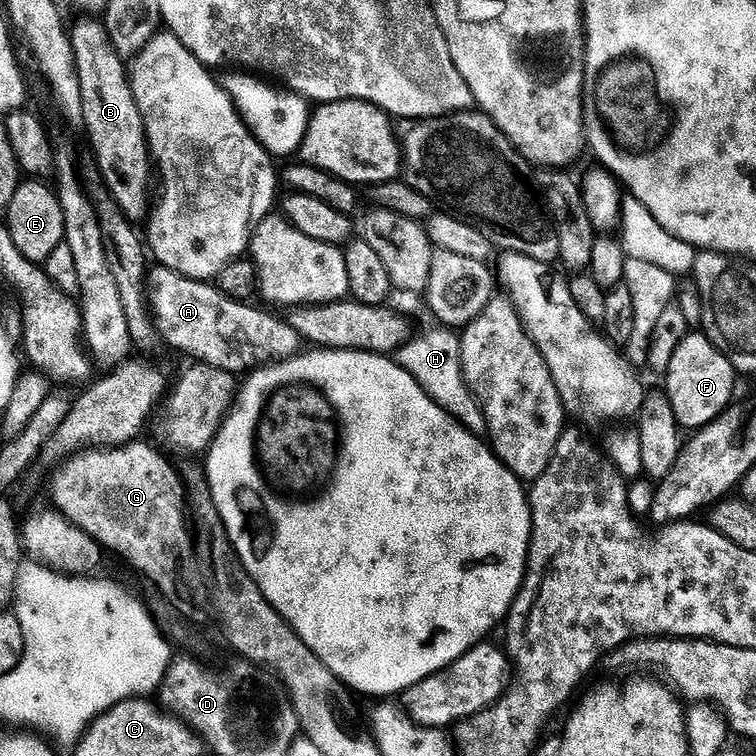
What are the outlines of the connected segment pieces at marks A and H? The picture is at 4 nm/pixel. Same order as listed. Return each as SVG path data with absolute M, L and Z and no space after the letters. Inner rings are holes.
M153 265L148 272L148 275L145 279L145 289L146 289L146 300L153 317L153 323L156 325L157 335L172 348L180 350L190 356L191 359L203 363L206 365L212 365L216 369L221 369L223 372L231 372L233 374L244 374L249 370L254 370L258 367L263 367L268 363L276 363L280 360L288 360L290 357L297 355L301 348L303 347L304 341L301 335L290 326L287 319L278 317L264 311L260 310L252 305L251 303L235 299L231 296L225 295L220 291L219 287L216 287L213 283L207 281L199 281L190 279L187 276L178 275L176 271L170 270L164 265Z
M435 327L428 328L425 332L418 333L417 331L411 339L395 351L394 359L414 377L418 386L422 386L425 394L443 412L454 417L462 427L470 429L472 433L479 436L485 435L487 433L485 416L464 380L464 371L460 361L460 337L451 328Z

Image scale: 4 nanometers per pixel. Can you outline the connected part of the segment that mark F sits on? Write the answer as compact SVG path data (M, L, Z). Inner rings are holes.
M696 330L689 331L674 350L666 375L666 393L679 427L699 430L718 419L733 403L736 379L736 367L708 341L707 336Z

